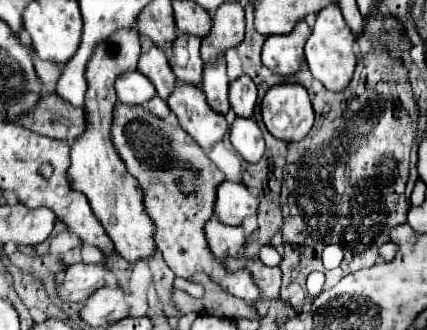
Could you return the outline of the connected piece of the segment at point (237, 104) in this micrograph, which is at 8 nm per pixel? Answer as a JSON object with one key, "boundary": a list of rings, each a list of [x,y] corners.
{"boundary":[[[241,76],[229,84],[229,102],[237,116],[251,118],[257,102],[257,86],[253,78]]]}

